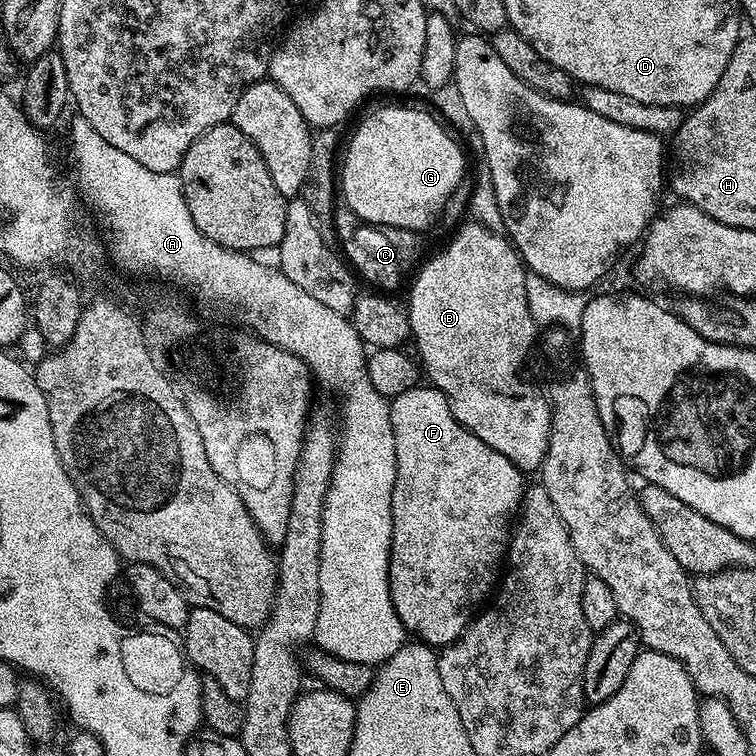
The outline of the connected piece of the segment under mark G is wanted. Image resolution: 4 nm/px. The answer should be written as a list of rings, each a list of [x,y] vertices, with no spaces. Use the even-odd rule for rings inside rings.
[[[380,108],[357,126],[344,156],[344,169],[338,172],[339,191],[357,221],[423,233],[455,194],[464,176],[466,152],[461,141],[429,112]]]

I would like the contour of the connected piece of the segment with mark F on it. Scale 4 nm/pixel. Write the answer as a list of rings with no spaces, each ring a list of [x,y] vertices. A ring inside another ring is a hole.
[[[417,386],[402,390],[402,394],[391,397],[390,403],[396,481],[392,495],[392,553],[388,559],[388,581],[394,610],[405,633],[412,635],[413,632],[417,641],[429,646],[452,644],[472,623],[472,608],[479,609],[493,595],[501,579],[510,529],[524,498],[526,476],[506,458],[506,454],[498,454],[498,450],[486,446],[482,438],[466,431],[458,418],[454,418],[450,402],[438,389]]]

